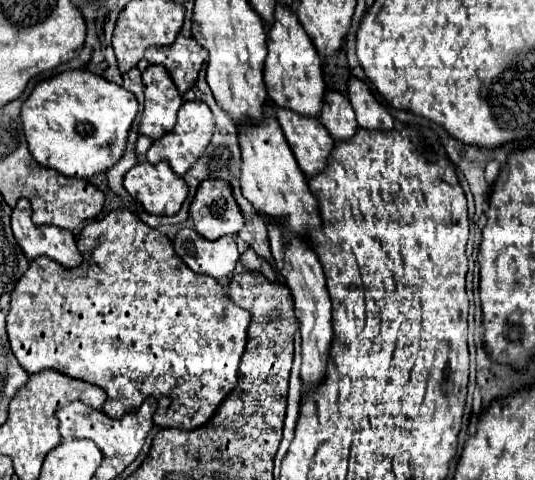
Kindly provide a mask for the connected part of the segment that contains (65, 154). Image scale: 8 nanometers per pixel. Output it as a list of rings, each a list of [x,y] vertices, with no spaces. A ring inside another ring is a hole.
[[[67,70],[35,86],[21,108],[21,122],[39,164],[63,176],[87,180],[121,160],[137,110],[135,94],[123,86],[87,70]]]

